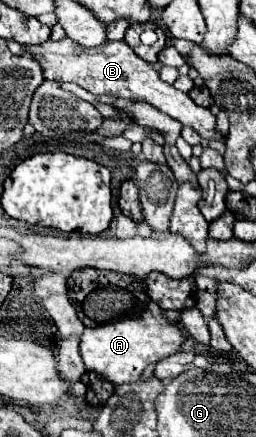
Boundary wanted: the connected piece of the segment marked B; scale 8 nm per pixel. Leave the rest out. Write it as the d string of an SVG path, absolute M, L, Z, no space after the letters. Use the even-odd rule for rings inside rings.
M65 37L61 41L47 39L45 43L27 45L25 49L41 63L41 67L45 69L45 79L77 83L79 87L87 89L95 97L105 93L105 95L125 97L131 101L147 101L159 111L177 119L181 125L193 127L203 139L223 141L223 135L217 131L217 117L207 107L195 105L187 93L181 93L173 85L161 81L159 73L147 61L137 57L125 41L105 41L101 47L87 49L87 47L79 47L79 43Z

